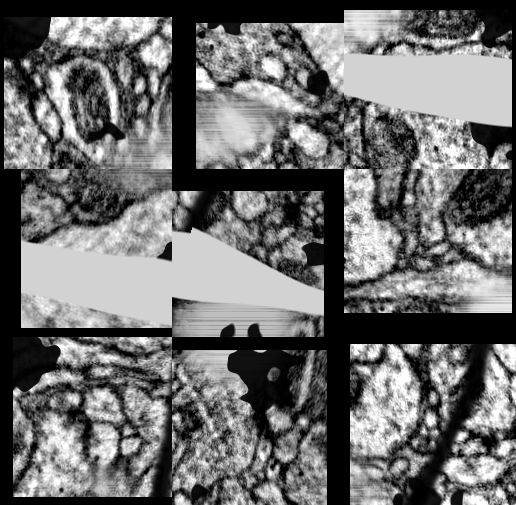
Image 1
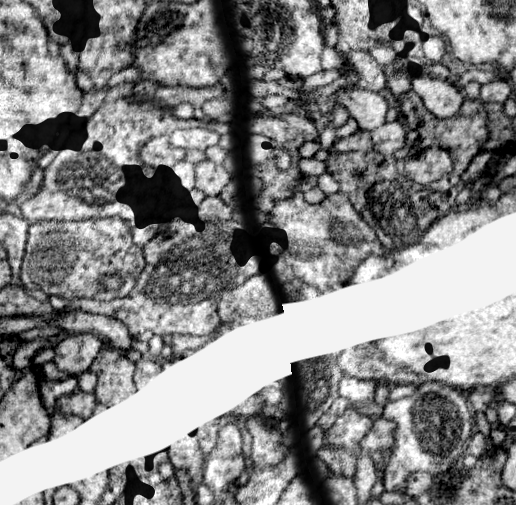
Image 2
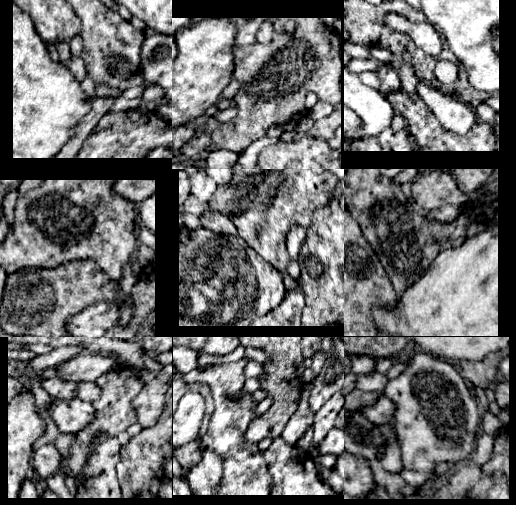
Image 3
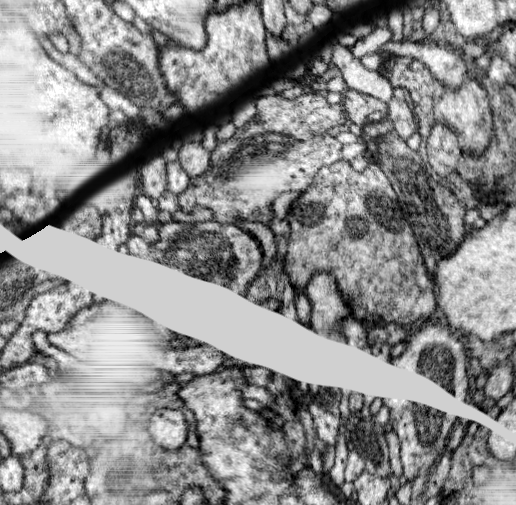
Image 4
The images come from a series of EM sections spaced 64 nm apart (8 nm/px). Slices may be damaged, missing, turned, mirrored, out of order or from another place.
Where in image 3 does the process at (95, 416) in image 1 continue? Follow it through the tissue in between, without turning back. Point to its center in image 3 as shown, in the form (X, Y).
(84, 367)

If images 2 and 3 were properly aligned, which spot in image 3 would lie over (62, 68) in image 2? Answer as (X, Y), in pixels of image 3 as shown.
(61, 84)

